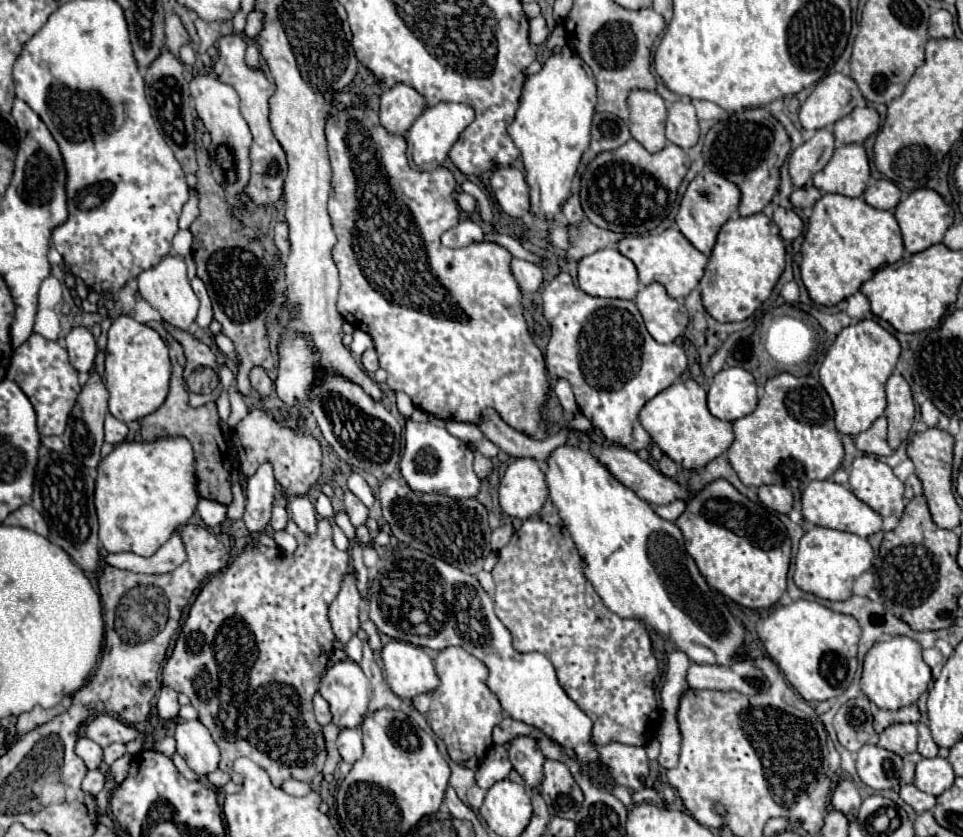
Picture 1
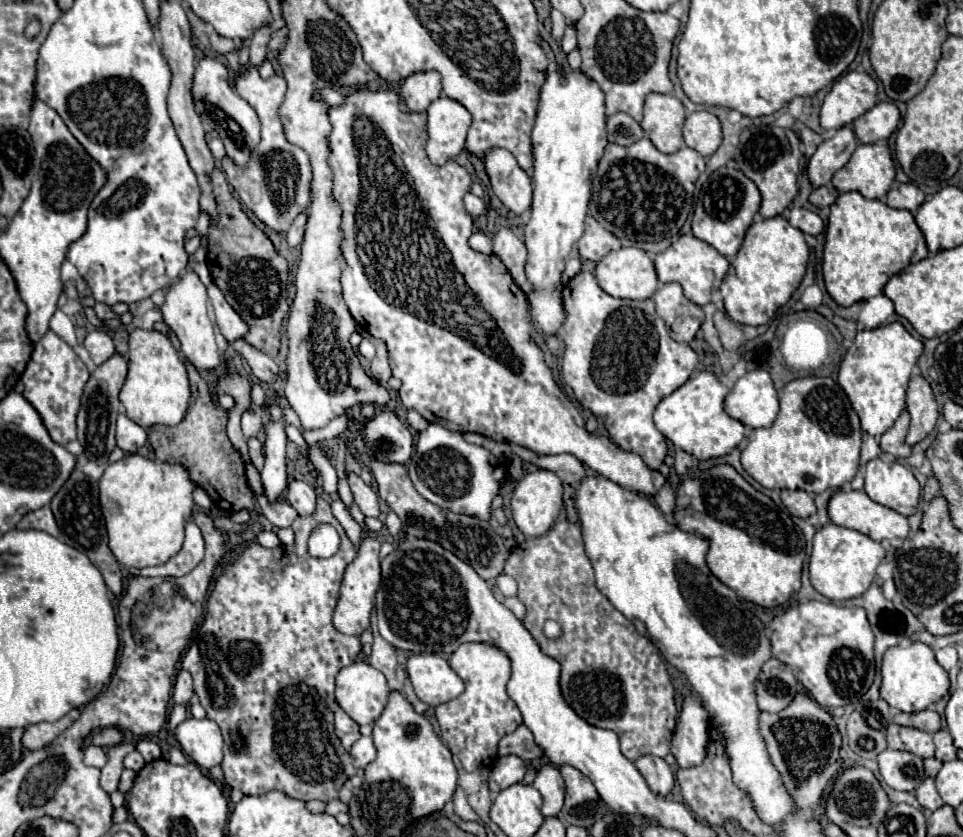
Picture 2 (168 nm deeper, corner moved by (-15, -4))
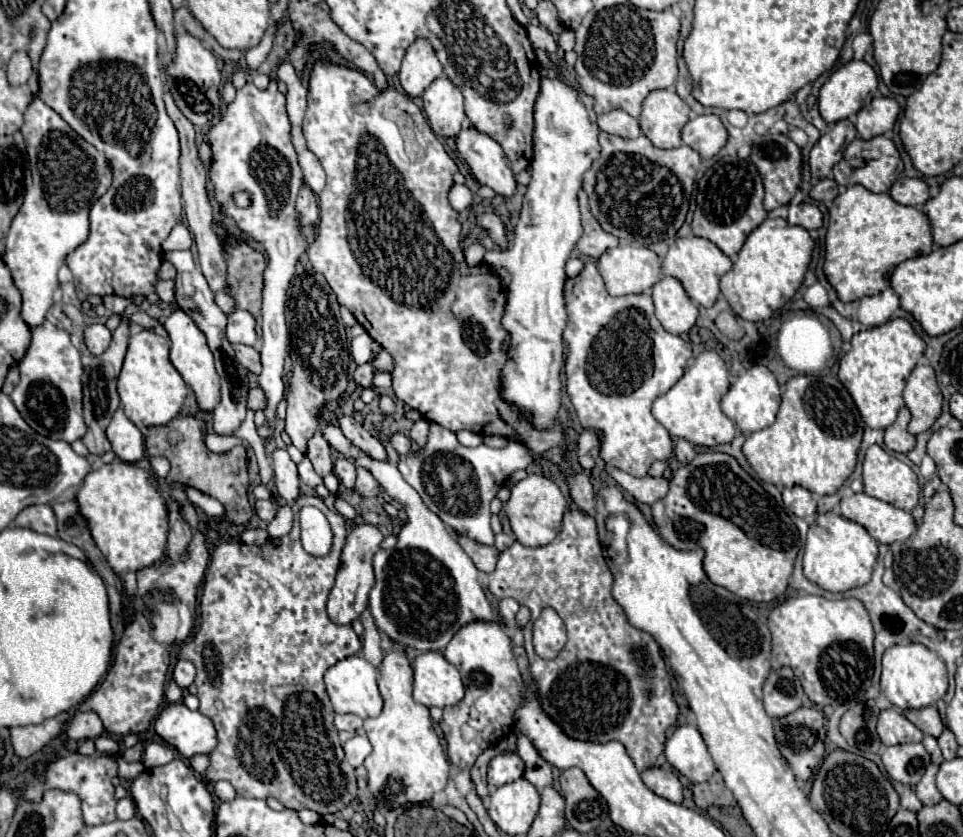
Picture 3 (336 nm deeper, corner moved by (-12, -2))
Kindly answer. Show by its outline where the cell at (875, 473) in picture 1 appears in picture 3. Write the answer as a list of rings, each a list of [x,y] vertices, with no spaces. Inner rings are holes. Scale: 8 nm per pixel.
[[[873,444],[865,454],[863,486],[865,494],[907,512],[919,502],[917,474],[877,444]]]

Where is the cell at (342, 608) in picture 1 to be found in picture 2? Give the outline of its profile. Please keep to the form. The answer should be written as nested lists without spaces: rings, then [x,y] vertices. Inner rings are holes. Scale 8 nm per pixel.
[[[372,536],[364,538],[360,548],[358,548],[356,560],[344,572],[340,598],[338,598],[338,604],[336,604],[336,610],[334,610],[334,626],[342,634],[360,636],[364,630],[370,628],[370,614],[372,614],[372,608],[374,608],[374,596],[376,596],[376,590],[380,586],[378,552],[380,552],[380,542]]]

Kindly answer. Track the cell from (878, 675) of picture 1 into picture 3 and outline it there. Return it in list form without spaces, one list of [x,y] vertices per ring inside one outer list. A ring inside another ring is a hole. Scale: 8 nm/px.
[[[899,644],[891,646],[883,654],[881,692],[901,710],[925,708],[935,704],[947,692],[947,668],[943,660],[921,644]]]

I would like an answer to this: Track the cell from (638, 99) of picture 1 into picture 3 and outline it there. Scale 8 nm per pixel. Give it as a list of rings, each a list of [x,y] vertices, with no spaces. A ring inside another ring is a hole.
[[[653,90],[645,102],[639,116],[643,134],[657,148],[679,148],[681,128],[689,122],[691,108],[673,90]]]

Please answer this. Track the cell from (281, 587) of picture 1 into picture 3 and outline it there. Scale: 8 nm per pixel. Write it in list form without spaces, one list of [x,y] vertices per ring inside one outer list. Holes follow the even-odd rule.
[[[299,496],[295,502],[293,502],[293,514],[295,514],[295,522],[293,522],[293,530],[279,538],[279,540],[267,540],[265,544],[255,544],[255,546],[249,546],[249,544],[243,544],[243,542],[225,542],[221,546],[215,548],[213,556],[211,556],[211,566],[209,570],[205,572],[205,584],[203,584],[203,596],[201,596],[201,602],[199,602],[199,610],[201,610],[201,624],[199,624],[199,630],[193,634],[191,640],[183,642],[181,646],[181,654],[179,658],[185,658],[185,660],[191,660],[197,668],[197,678],[195,678],[195,686],[197,686],[197,698],[199,698],[199,712],[205,714],[207,718],[213,720],[215,724],[215,730],[217,730],[217,746],[215,750],[211,750],[209,754],[209,768],[205,772],[207,780],[211,782],[217,782],[217,780],[227,780],[233,784],[235,792],[239,796],[245,796],[245,798],[259,798],[259,800],[267,800],[269,796],[277,798],[285,808],[291,808],[291,810],[301,810],[301,808],[309,808],[313,812],[317,812],[319,816],[325,816],[325,814],[337,814],[341,812],[343,808],[347,808],[355,796],[357,796],[357,782],[355,782],[355,770],[345,764],[345,754],[343,754],[343,748],[341,748],[341,742],[339,742],[339,732],[337,728],[333,726],[333,708],[331,708],[331,702],[329,702],[329,696],[325,692],[325,684],[323,684],[323,674],[327,668],[331,668],[335,662],[347,658],[347,656],[353,656],[353,654],[359,654],[361,650],[361,640],[359,636],[353,632],[351,626],[337,626],[329,620],[327,616],[327,610],[325,610],[325,602],[327,602],[327,596],[329,596],[329,590],[333,588],[333,582],[335,582],[335,574],[337,574],[337,562],[339,562],[339,554],[341,554],[341,546],[345,542],[345,534],[347,534],[347,528],[345,528],[345,520],[341,514],[329,510],[325,506],[325,502],[317,496]],[[303,506],[315,506],[319,510],[325,510],[325,516],[329,520],[329,524],[333,526],[333,544],[331,544],[331,552],[327,556],[311,556],[303,550],[301,542],[299,542],[299,510]],[[301,692],[311,692],[315,698],[291,698],[295,694],[301,694]]]

